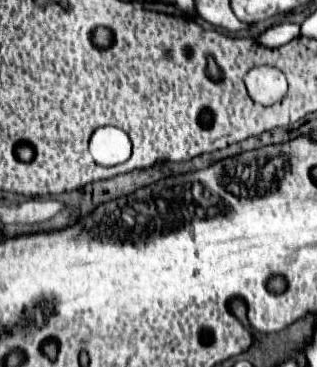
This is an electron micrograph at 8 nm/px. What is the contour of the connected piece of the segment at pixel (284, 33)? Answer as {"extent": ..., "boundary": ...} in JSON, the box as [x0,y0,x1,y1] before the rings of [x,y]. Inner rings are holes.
{"extent":[258,23,300,47],"boundary":[[[280,23],[280,25],[272,25],[270,29],[266,29],[258,41],[262,47],[280,47],[290,43],[292,39],[300,37],[300,25],[298,23]]]}

